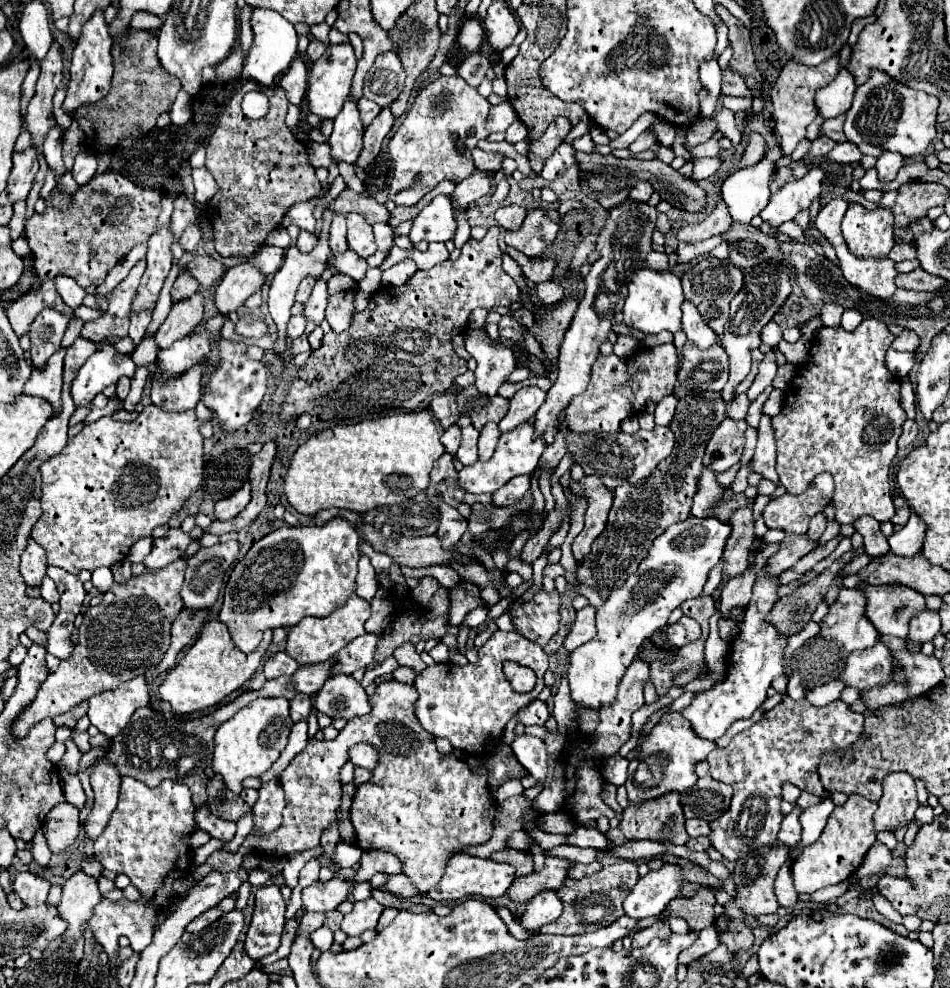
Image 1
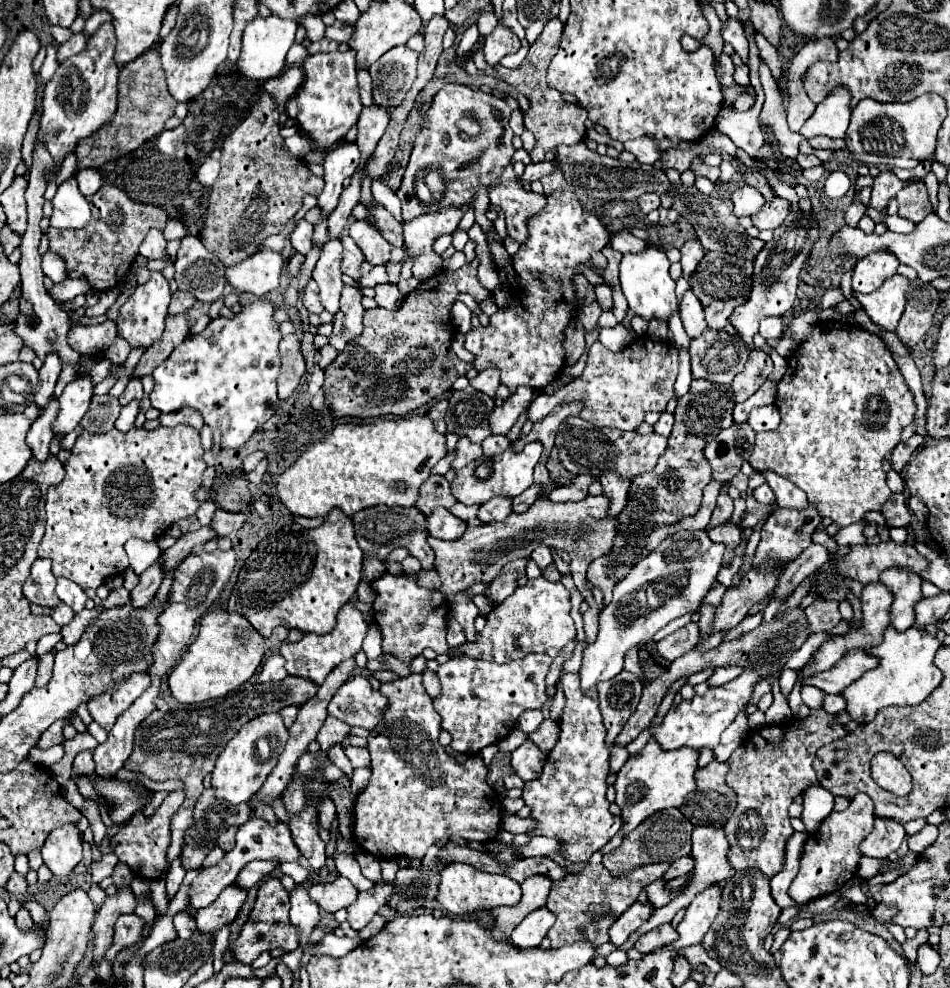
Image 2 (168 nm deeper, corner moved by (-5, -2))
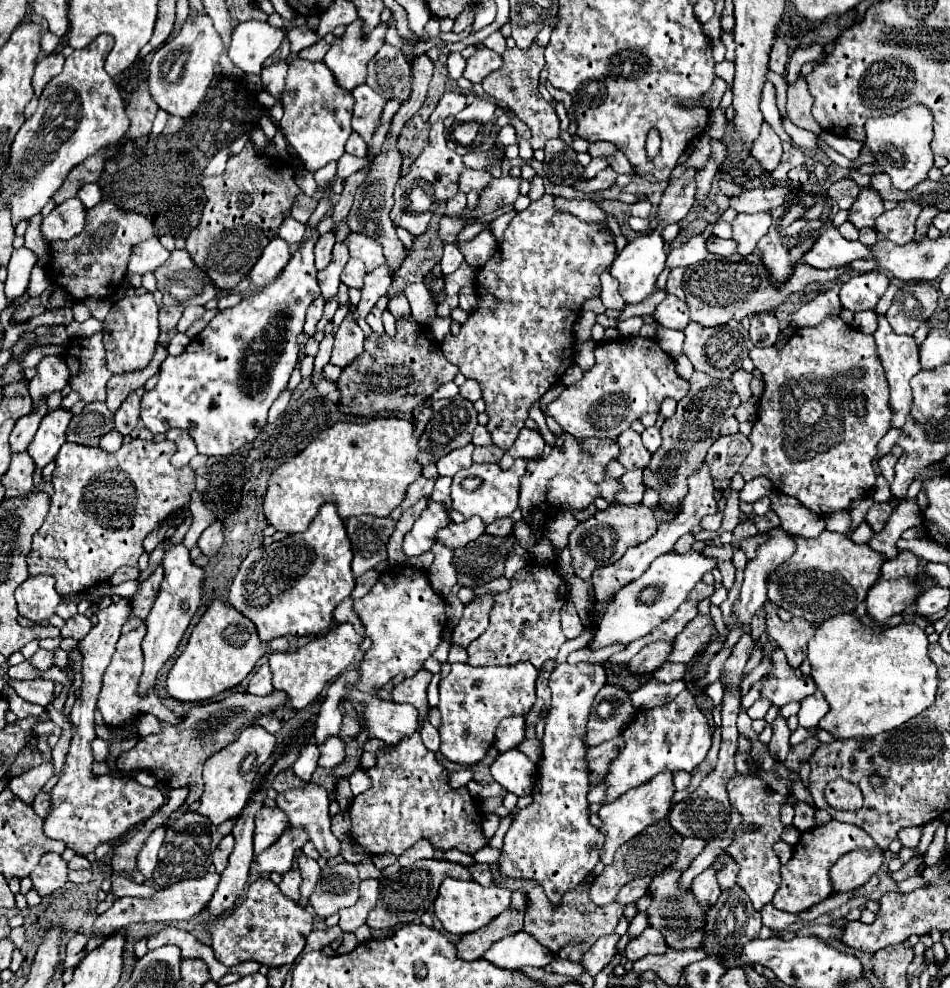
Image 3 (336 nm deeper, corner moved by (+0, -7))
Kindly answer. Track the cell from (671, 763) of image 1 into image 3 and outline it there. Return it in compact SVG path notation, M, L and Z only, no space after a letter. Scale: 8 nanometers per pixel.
M658 773L650 783L644 783L642 787L634 787L630 789L628 793L620 795L614 803L610 805L602 805L600 811L598 811L598 817L602 821L602 825L598 827L604 835L604 843L602 843L602 849L598 851L600 853L600 861L604 865L610 865L612 863L612 857L616 853L616 849L630 841L634 835L642 833L648 825L656 823L658 819L664 819L668 809L670 809L670 799L674 795L674 785L672 785L672 775L666 775L666 773Z

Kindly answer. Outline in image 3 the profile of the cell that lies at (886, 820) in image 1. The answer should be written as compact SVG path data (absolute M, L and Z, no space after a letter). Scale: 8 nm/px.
M852 851L838 859L830 869L832 893L852 893L868 883L868 879L880 869L884 853L880 851Z

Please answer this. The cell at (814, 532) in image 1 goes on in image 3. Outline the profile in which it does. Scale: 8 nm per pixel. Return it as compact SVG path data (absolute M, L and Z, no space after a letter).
M766 603L764 605L768 619L766 619L766 633L770 641L776 641L780 649L784 649L788 665L800 667L800 663L806 659L806 645L810 641L810 635L814 635L814 629L802 629L800 619L792 619L788 623L780 621L776 615L778 605Z

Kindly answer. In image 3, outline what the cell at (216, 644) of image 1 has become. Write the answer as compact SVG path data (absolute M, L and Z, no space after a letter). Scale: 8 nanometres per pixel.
M212 601L202 615L200 623L192 629L188 645L176 659L168 679L166 691L178 701L206 701L236 687L256 665L256 661L274 651L288 651L290 643L286 637L274 641L262 641L256 633L254 623L240 611L224 601Z

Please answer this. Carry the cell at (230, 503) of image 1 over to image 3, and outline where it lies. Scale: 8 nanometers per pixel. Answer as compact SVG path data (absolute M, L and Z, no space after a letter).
M216 521L216 523L212 523L210 527L206 527L204 533L200 535L200 539L198 539L198 549L200 549L202 555L206 555L206 557L212 559L212 557L218 553L222 541L224 541L224 537L222 537L222 523Z

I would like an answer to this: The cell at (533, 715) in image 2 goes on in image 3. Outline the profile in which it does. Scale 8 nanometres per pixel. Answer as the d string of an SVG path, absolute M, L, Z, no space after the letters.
M506 717L502 719L502 723L498 723L496 727L496 739L494 739L494 747L498 751L510 751L514 747L518 747L522 741L524 741L524 733L526 733L526 727L524 727L524 717Z

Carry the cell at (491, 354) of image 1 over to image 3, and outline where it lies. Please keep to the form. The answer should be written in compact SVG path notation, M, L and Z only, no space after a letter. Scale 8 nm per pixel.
M472 379L470 381L464 381L464 385L460 385L460 395L464 399L470 399L472 403L482 397L482 393L478 391L478 383L472 383Z

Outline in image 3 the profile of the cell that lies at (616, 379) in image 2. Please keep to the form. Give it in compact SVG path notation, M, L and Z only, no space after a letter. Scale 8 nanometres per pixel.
M628 337L628 343L598 343L594 357L596 365L584 373L582 381L566 387L562 395L550 403L552 417L566 433L578 439L616 439L632 425L632 421L640 419L644 413L658 413L666 397L680 401L690 389L690 383L676 373L674 359L660 349L656 339Z

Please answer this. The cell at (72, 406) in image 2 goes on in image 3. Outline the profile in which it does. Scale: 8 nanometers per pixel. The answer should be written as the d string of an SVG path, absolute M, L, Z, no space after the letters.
M56 409L54 413L48 413L42 419L38 433L34 435L28 447L28 455L32 457L36 469L44 469L50 461L56 459L56 453L66 443L64 431L68 429L70 419L72 419L72 413L62 409Z

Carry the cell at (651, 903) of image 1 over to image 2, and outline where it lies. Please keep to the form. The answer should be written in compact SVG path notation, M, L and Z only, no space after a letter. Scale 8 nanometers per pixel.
M635 902L633 906L629 906L629 910L623 912L621 918L617 918L615 926L611 926L609 940L617 946L623 944L633 930L637 930L643 922L647 922L653 916L653 912L655 906L651 902Z

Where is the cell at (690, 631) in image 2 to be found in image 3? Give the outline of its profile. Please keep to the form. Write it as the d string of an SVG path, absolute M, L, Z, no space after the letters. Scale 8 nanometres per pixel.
M656 641L646 645L626 667L632 675L642 675L642 673L652 673L656 671L664 661L666 655L670 655L670 641Z

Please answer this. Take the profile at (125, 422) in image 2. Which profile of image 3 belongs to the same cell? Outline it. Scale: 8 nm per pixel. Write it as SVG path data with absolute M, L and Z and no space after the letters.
M112 429L110 433L106 433L102 439L100 439L100 449L104 449L104 451L118 451L120 449L120 445L122 445L122 437Z

